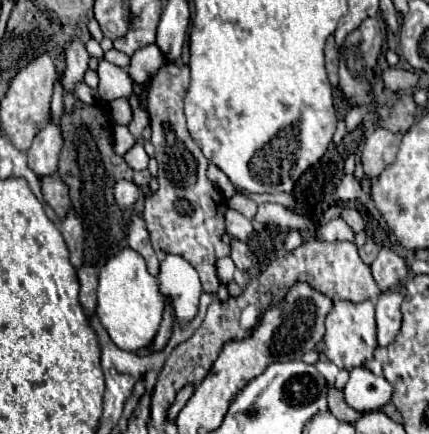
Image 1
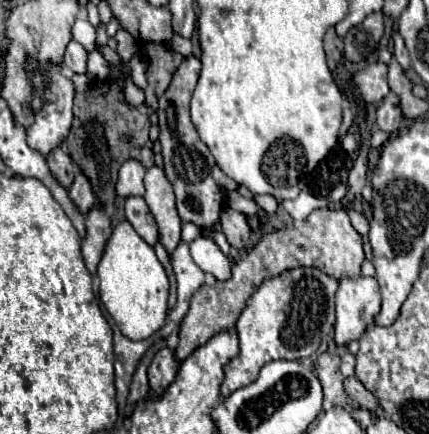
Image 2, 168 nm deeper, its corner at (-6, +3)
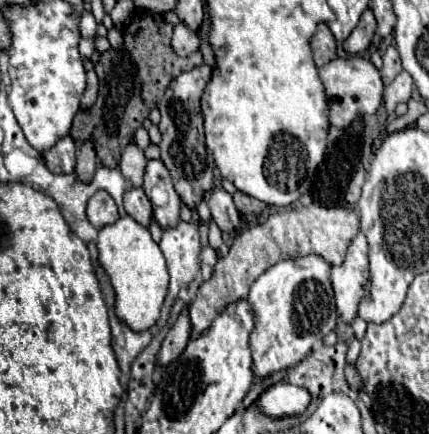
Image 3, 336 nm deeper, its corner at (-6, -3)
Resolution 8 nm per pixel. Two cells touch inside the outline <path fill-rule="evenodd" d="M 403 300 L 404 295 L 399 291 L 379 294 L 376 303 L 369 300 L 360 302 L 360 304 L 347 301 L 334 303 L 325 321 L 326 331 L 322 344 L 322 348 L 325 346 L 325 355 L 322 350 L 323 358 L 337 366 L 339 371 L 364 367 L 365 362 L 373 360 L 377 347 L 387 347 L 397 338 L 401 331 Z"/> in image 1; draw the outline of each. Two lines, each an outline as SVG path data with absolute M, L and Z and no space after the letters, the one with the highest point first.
M399 291L379 294L374 303L378 347L389 346L401 331L403 300L404 295Z
M369 300L360 302L360 304L352 304L347 301L336 302L327 315L325 327L322 344L322 348L325 346L325 355L322 350L322 356L337 366L339 371L364 367L365 362L373 360L378 347L374 303Z

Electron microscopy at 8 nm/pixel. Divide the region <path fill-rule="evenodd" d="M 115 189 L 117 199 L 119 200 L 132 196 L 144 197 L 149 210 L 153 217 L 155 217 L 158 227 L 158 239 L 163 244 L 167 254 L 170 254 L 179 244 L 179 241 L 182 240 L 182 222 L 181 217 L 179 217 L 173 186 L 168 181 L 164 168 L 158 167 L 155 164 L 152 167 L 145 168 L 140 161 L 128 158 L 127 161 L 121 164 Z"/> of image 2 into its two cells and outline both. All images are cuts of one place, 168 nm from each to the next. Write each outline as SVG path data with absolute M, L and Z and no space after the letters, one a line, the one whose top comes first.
M131 158L124 161L119 169L115 187L117 199L144 195L145 172L146 168L140 161Z
M153 164L146 168L144 176L144 197L149 210L155 217L158 227L158 239L170 254L182 240L182 222L179 217L176 197L164 168Z

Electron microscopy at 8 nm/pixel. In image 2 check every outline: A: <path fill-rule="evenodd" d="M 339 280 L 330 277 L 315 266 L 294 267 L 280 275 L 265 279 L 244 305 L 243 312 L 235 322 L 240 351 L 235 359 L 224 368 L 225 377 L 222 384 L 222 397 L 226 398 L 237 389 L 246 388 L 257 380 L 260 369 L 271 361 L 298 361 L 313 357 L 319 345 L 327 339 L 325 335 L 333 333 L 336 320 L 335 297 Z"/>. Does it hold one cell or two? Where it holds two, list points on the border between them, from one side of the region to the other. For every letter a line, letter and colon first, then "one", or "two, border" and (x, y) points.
A: one

